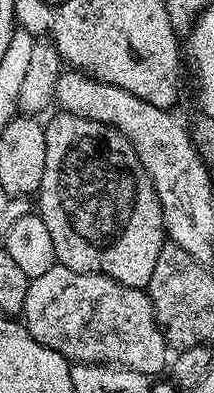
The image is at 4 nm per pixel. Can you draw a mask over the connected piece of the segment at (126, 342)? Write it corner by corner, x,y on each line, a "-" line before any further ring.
56,265
48,273
30,280
28,297
24,297
21,313
28,333
40,345
60,353
71,364
108,363
116,367
127,367
147,377
158,377
168,367
168,344
166,337
154,316
154,306
149,294
141,287
120,285
107,275
80,273
67,267

